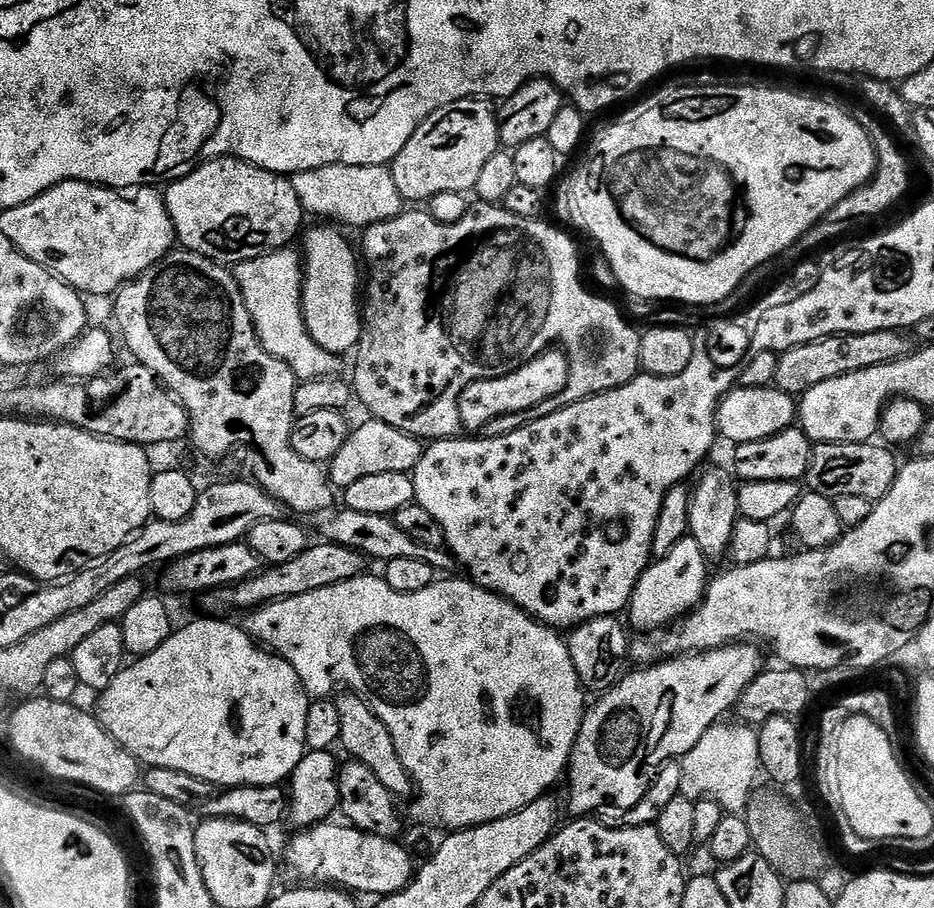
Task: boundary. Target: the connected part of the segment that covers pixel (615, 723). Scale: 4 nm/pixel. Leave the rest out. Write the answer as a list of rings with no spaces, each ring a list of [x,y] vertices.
[[[733,642],[731,644],[723,644],[721,648],[711,648],[708,652],[693,652],[683,656],[677,656],[671,660],[662,660],[655,664],[637,667],[636,672],[629,671],[621,676],[613,688],[608,689],[599,697],[600,700],[596,705],[589,707],[584,714],[584,721],[578,730],[578,738],[574,742],[574,750],[572,758],[568,762],[566,769],[566,781],[568,780],[568,804],[566,800],[566,808],[573,813],[576,818],[584,818],[589,814],[596,814],[599,808],[604,808],[607,804],[617,804],[617,809],[633,808],[638,806],[638,802],[642,802],[642,798],[646,798],[646,790],[650,790],[652,780],[656,773],[660,771],[660,767],[667,760],[673,758],[683,758],[690,750],[694,750],[694,746],[698,746],[698,738],[702,738],[702,734],[706,734],[706,730],[710,730],[721,719],[720,716],[724,711],[735,709],[736,703],[740,701],[742,690],[746,690],[746,686],[750,686],[750,682],[756,676],[759,676],[762,669],[765,667],[764,656],[756,648],[757,645],[752,642]]]

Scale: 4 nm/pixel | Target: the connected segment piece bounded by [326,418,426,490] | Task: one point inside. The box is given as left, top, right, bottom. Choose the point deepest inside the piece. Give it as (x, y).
(375, 447)

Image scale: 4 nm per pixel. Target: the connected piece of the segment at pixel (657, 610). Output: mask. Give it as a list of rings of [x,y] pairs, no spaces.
[[[685,538],[676,543],[674,550],[661,560],[653,559],[648,569],[640,576],[632,592],[632,603],[626,609],[626,616],[632,619],[631,627],[647,634],[667,629],[681,621],[704,599],[704,589],[710,579],[709,561],[704,559],[698,542]]]

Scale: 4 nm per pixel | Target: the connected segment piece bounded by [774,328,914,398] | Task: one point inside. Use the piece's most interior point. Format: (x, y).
(799, 369)

